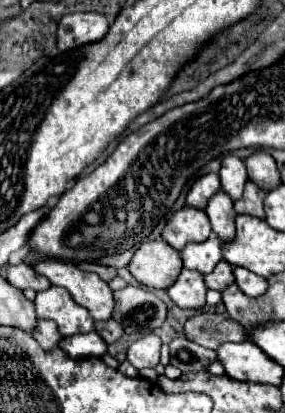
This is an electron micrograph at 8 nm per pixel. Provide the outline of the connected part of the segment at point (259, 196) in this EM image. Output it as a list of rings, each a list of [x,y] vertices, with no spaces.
[[[247,182],[243,198],[239,198],[235,202],[235,212],[237,214],[249,214],[249,216],[255,216],[255,218],[263,220],[265,218],[263,200],[265,200],[265,192],[259,190],[253,182]]]

